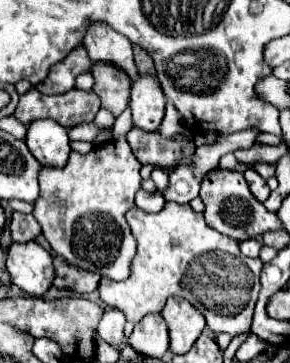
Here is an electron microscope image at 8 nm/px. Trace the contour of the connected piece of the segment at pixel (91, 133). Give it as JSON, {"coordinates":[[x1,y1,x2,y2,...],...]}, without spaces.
{"coordinates":[[77,124,75,128,69,128,69,138,71,140,85,140,85,142,95,142,97,136,97,126,95,124]]}

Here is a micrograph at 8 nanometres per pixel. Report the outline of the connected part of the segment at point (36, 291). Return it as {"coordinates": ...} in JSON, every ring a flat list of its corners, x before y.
{"coordinates":[[33,240,27,244,13,242,7,248,5,266,11,276,11,284,33,296,41,296,55,278,51,254]]}

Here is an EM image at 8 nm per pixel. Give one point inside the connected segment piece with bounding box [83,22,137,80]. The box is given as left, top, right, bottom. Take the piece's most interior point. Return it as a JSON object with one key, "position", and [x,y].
{"position":[104,44]}

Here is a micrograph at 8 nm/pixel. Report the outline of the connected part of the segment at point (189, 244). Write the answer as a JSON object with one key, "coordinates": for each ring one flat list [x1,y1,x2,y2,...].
{"coordinates":[[167,202,159,214,147,214,139,208,131,208,125,214,125,218,137,240,137,254,135,254,135,260,131,262,131,276,127,280,115,284,115,280,103,278,99,282,97,292,103,304,119,308,129,322,137,324,149,314,159,314,169,296,181,296,189,300,205,316,207,328,213,330,215,334,225,332,229,336,235,336,249,330,253,306,261,288,259,274,261,274,263,262,259,258,243,256,235,240,231,240,229,236,223,236,221,232,215,232,215,228,211,228,205,222,203,212,195,212,191,206,179,206,175,202]]}

